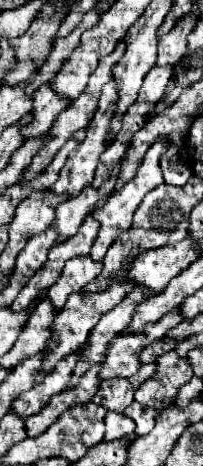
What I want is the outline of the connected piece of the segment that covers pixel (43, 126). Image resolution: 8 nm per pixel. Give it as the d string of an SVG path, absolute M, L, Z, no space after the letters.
M48 83L42 85L42 89L38 89L38 93L34 93L34 97L32 97L32 121L26 125L20 125L22 137L34 139L34 137L42 137L44 133L48 133L54 117L62 109L66 109L66 105L68 105L68 101L60 99L48 87Z

